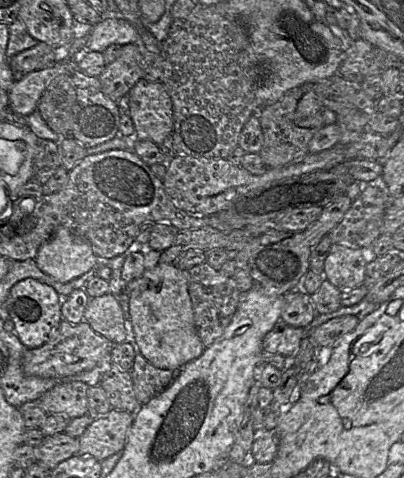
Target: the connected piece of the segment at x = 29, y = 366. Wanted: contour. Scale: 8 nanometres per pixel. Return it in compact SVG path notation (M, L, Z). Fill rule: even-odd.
M62 319L56 335L50 341L38 348L26 350L22 359L22 369L28 376L41 378L75 375L93 369L104 356L110 354L115 344L96 333L85 320L72 324Z

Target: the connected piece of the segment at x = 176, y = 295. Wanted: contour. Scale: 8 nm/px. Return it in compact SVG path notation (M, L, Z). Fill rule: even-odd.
M157 263L146 269L142 277L135 281L135 288L129 294L136 343L143 357L157 368L180 370L200 357L205 350L195 326L188 284L188 270Z

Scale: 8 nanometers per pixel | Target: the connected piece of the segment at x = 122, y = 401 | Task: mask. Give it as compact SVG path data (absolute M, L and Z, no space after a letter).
M111 363L111 368L102 375L99 385L104 389L112 408L130 413L135 413L140 408L129 371Z

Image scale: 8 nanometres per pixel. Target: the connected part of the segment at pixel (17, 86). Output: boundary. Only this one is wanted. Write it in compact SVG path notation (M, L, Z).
M76 61L54 62L53 65L41 70L34 70L23 76L19 81L14 81L8 91L10 110L28 116L37 109L39 99L49 83L60 74L67 74L72 68L77 68Z

